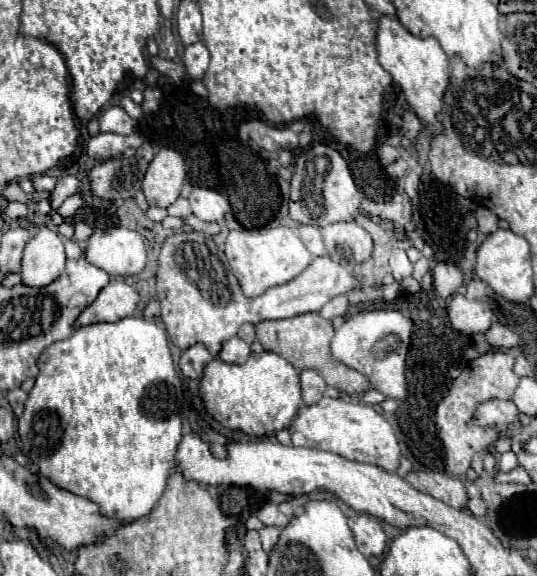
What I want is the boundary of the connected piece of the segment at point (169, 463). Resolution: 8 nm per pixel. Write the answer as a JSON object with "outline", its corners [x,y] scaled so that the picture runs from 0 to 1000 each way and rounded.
{"outline":[[[238,549],[238,552],[227,552],[227,556],[209,559],[209,563],[190,559],[190,563],[153,566],[153,569],[142,569],[130,587],[101,594],[93,604],[86,604],[74,618],[71,635],[74,635],[74,649],[67,656],[60,681],[52,684],[45,719],[41,719],[41,726],[34,726],[34,753],[37,753],[37,764],[45,771],[52,795],[63,806],[71,806],[74,823],[82,823],[89,833],[97,833],[115,851],[127,851],[134,858],[145,858],[153,865],[179,872],[186,878],[186,892],[194,892],[201,899],[223,899],[227,906],[246,906],[246,903],[257,903],[264,896],[276,896],[287,885],[298,861],[305,858],[309,833],[313,833],[317,816],[324,809],[328,778],[331,778],[335,760],[339,760],[343,677],[339,677],[339,663],[324,642],[305,573],[287,556],[276,556],[268,549]]]}

